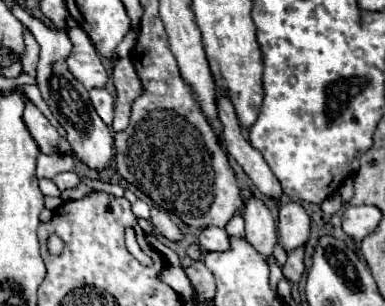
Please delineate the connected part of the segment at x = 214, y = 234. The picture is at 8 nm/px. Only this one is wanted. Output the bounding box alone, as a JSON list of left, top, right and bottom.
[199,227,229,251]

